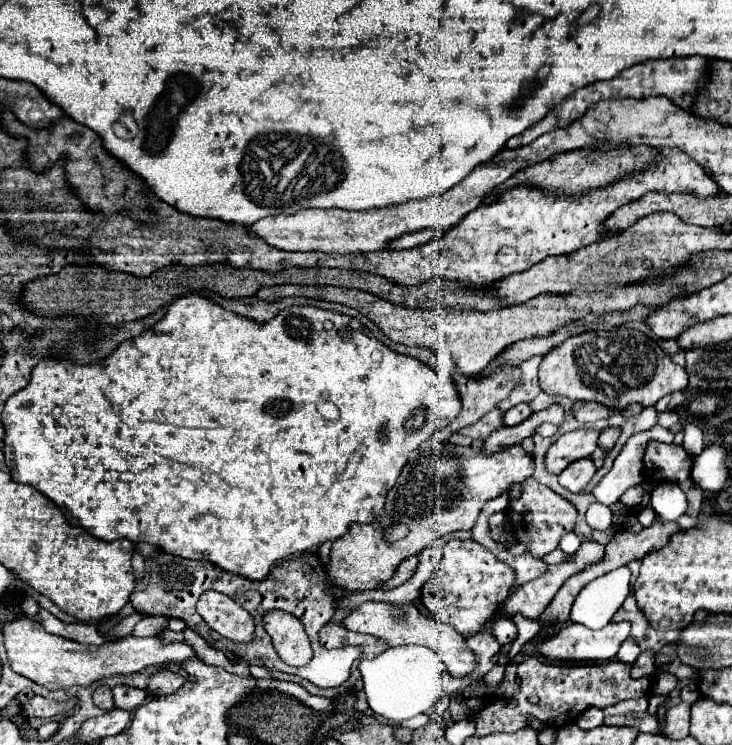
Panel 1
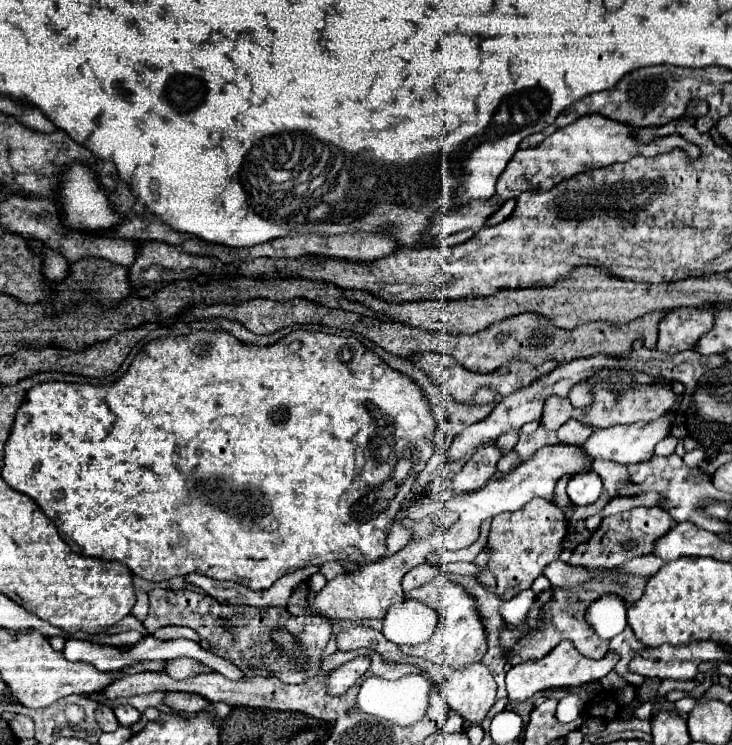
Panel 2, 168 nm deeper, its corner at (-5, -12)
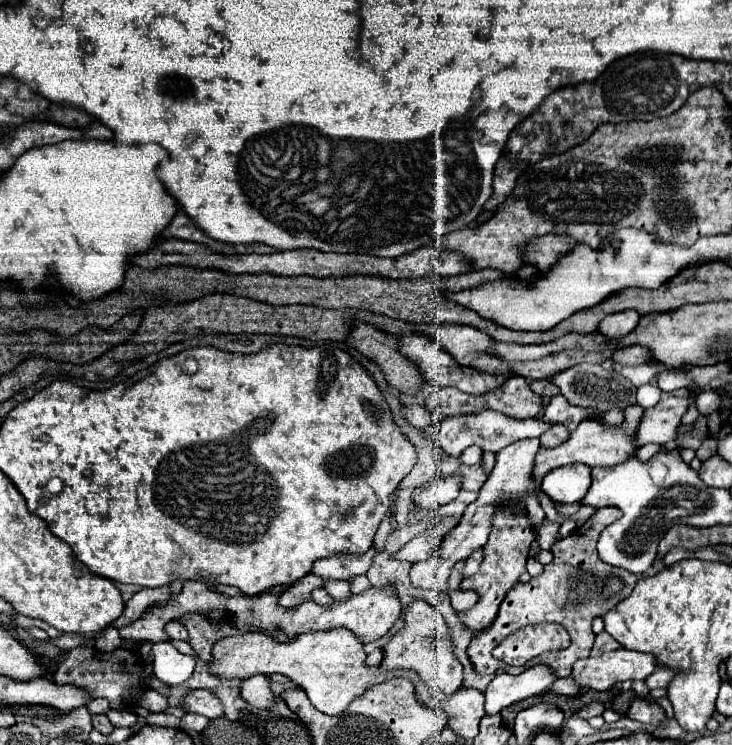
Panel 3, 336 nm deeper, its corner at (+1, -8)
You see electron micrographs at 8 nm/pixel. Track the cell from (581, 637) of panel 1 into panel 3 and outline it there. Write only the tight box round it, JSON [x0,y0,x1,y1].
[484,666,556,716]

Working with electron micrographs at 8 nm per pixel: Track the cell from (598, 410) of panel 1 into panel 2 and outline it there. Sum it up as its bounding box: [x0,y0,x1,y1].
[558,420,594,446]

